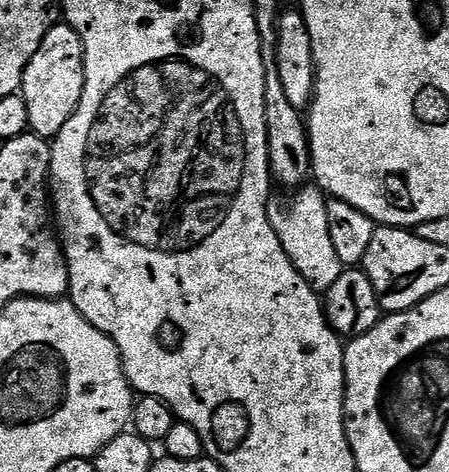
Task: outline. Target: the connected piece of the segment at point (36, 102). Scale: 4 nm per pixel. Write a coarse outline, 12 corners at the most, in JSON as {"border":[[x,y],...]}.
{"border":[[61,21],[23,73],[29,131],[51,141],[85,84],[79,33]]}

